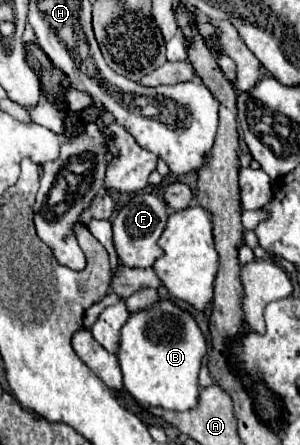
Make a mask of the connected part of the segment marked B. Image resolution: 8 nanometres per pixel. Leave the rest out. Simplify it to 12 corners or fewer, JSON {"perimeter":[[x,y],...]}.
{"perimeter":[[170,299],[130,313],[118,365],[140,403],[196,407],[208,345]]}

